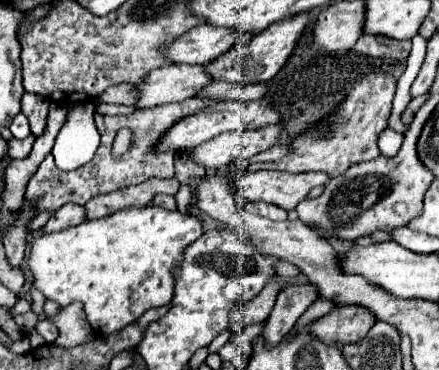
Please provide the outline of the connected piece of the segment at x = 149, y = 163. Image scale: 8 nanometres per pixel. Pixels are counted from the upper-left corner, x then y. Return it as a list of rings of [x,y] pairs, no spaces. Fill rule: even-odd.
[[[190,98],[190,100],[178,102],[178,104],[164,104],[164,106],[154,106],[154,108],[148,108],[148,110],[136,110],[128,116],[96,114],[96,126],[98,126],[98,132],[102,136],[102,142],[100,142],[100,148],[96,150],[94,158],[88,164],[84,164],[76,170],[64,172],[64,170],[56,168],[56,164],[52,162],[52,156],[48,154],[44,158],[44,162],[38,166],[36,174],[30,178],[26,198],[36,204],[38,212],[42,212],[42,210],[56,212],[60,206],[64,206],[68,202],[86,204],[96,194],[108,194],[108,192],[114,192],[114,190],[130,186],[130,184],[140,184],[140,182],[152,178],[152,176],[170,178],[170,176],[174,176],[174,150],[158,152],[156,150],[158,140],[162,140],[162,136],[178,120],[182,120],[186,116],[192,116],[194,112],[198,114],[198,112],[206,110],[208,106],[218,104],[218,102],[220,100],[216,100],[216,98]],[[118,128],[132,128],[134,134],[136,134],[136,140],[134,140],[134,148],[128,154],[124,154],[122,158],[116,160],[116,158],[110,156],[110,148],[112,148],[112,140],[114,140]]]

